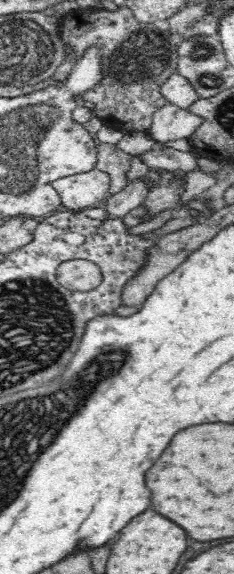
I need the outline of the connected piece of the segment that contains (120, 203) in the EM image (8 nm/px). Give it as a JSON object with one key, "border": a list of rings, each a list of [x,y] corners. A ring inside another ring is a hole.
{"border":[[[152,169],[147,173],[147,179],[135,179],[125,186],[123,191],[115,193],[106,200],[105,209],[112,217],[123,217],[129,211],[142,205],[142,201],[149,193],[151,186],[156,186],[160,178],[161,169]]]}

